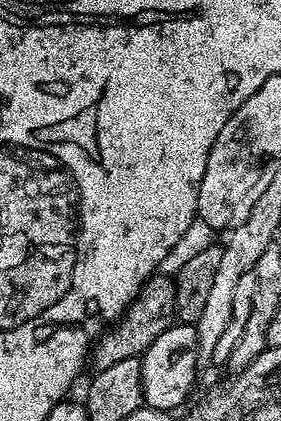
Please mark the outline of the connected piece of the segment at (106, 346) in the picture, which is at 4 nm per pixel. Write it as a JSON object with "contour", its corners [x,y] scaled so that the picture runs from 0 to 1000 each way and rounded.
{"contour":[[[555,646],[495,686],[491,708],[456,722],[452,739],[335,815],[317,843],[331,869],[338,860],[335,876],[359,881],[416,865],[416,855],[495,850],[523,834],[530,817],[544,817],[544,808],[573,798],[573,789],[626,772],[626,765],[619,658]]]}

